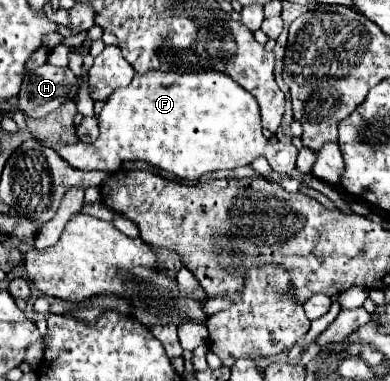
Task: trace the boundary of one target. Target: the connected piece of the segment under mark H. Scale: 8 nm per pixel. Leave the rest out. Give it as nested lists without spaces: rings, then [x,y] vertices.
[[[43,64],[25,74],[17,106],[21,112],[33,118],[47,116],[61,108],[67,100],[73,100],[79,92],[79,80],[73,70]]]

